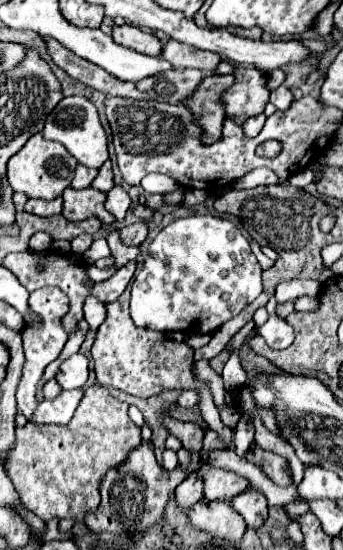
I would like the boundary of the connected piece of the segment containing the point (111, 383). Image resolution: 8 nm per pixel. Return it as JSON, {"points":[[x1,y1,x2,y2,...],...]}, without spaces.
{"points":[[135,276,130,281,126,291,112,303,106,303,106,321,100,325,96,333,96,341,92,345,94,371,96,379,104,387,114,387,136,397,152,397,162,389,196,389,200,393,200,412,211,430,220,436,227,450,234,450,234,431,220,419,212,395,203,381,194,379,190,369,194,361,194,349,186,341,166,339,162,331,152,331,144,327,136,327,129,313,131,287]]}

